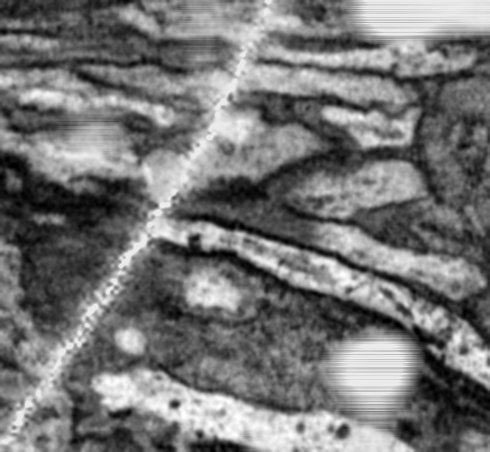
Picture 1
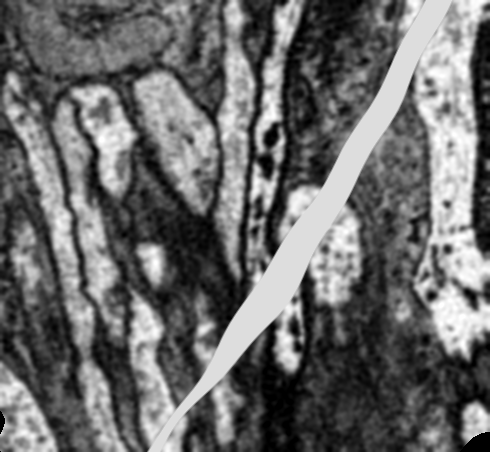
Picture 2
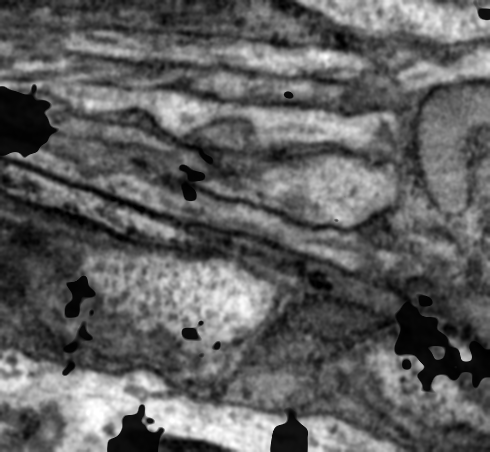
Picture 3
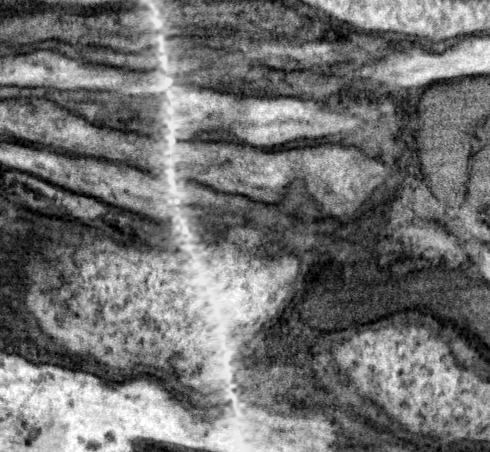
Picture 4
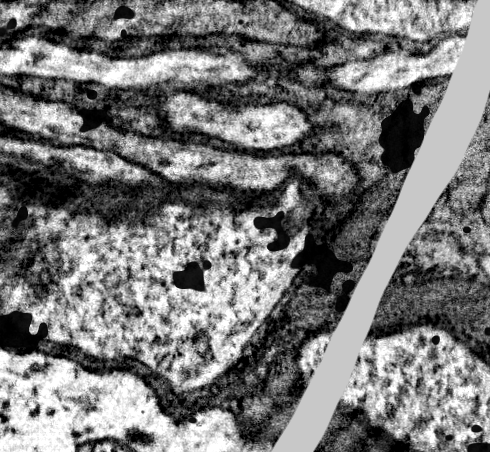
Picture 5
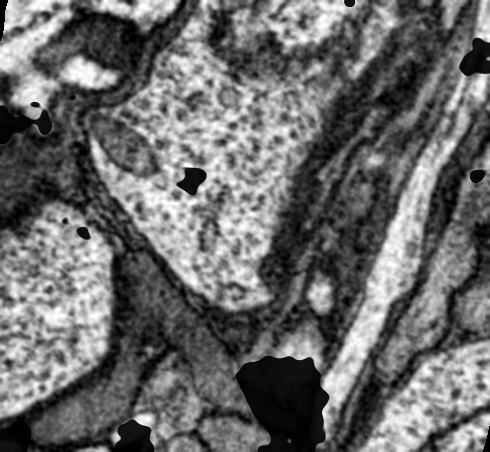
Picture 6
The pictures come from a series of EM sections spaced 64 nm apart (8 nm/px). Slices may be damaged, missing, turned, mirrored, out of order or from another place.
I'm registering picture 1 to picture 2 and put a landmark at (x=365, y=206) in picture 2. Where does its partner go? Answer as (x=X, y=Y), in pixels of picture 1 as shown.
(x=243, y=332)

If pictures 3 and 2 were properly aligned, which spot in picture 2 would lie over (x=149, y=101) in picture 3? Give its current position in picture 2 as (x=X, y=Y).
(x=145, y=349)

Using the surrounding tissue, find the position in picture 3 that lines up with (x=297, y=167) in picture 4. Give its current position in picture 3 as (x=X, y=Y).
(x=298, y=174)

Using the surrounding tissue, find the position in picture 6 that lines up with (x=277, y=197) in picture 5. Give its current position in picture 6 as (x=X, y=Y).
(x=255, y=273)

